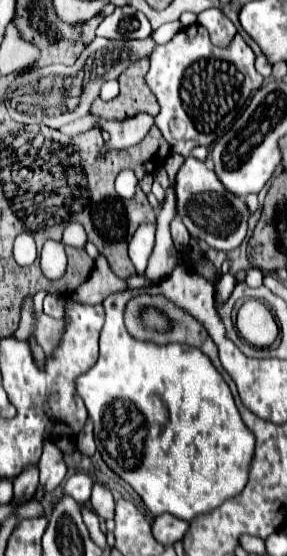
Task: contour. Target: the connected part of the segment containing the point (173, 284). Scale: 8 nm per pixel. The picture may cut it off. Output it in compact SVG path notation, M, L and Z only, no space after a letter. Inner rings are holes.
M176 267L168 279L162 279L156 287L144 291L152 295L164 295L168 301L172 299L176 307L198 319L208 333L226 339L224 323L214 306L214 285L208 285L206 279L200 279L186 267Z

